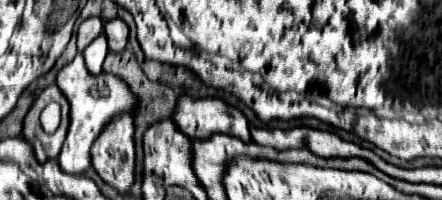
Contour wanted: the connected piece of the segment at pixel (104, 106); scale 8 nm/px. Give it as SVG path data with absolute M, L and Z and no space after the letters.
M76 55L72 63L64 65L58 71L56 85L70 103L70 127L68 127L68 135L62 145L62 151L58 155L58 165L64 173L80 175L90 167L90 147L98 137L98 131L102 131L102 127L110 119L114 119L114 115L122 115L122 111L134 113L136 97L128 91L126 83L122 83L114 75L108 75L108 73L100 73L98 77L90 75L84 67L82 55Z

